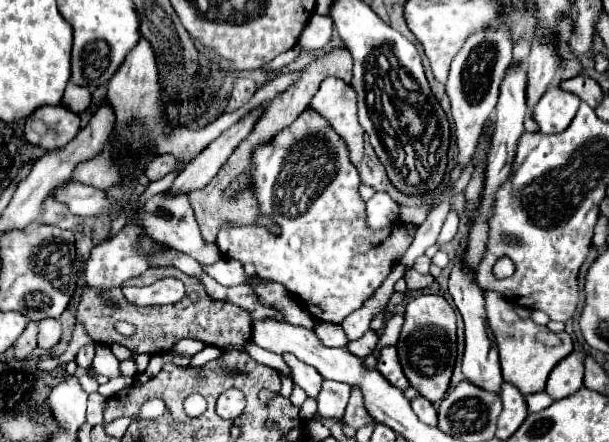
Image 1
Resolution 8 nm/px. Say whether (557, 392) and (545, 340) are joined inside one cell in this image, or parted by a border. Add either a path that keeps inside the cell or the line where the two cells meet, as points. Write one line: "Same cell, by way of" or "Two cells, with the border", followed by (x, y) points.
Two cells, with the border (545, 391), (552, 370), (564, 358), (572, 354), (577, 347)

